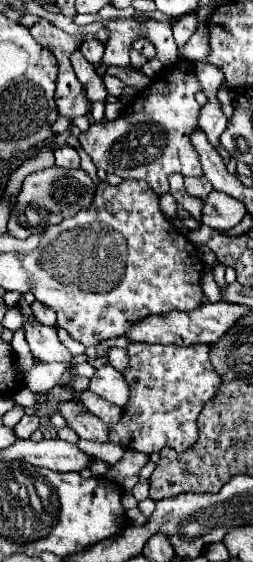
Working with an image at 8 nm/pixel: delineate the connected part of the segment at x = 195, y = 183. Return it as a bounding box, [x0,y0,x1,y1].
[184,176,212,203]

